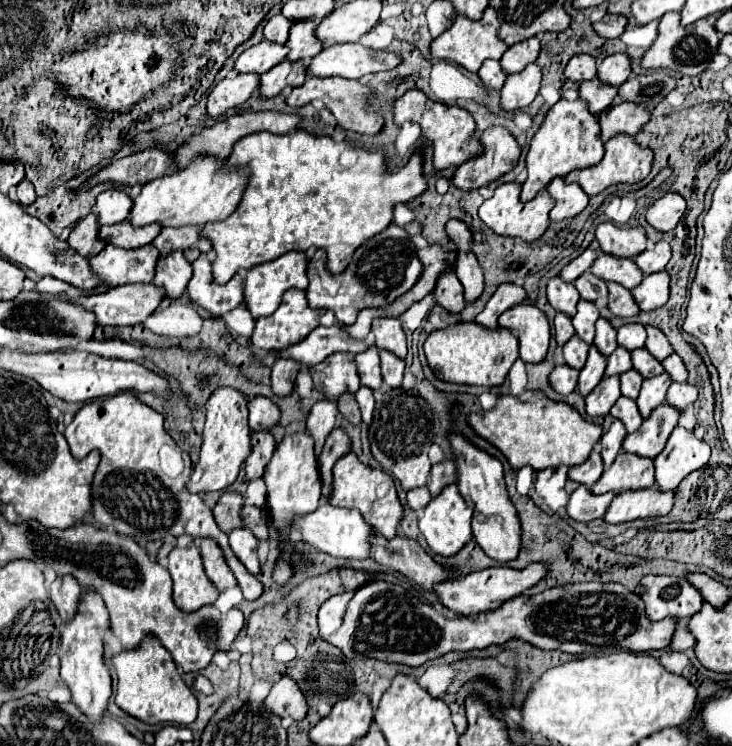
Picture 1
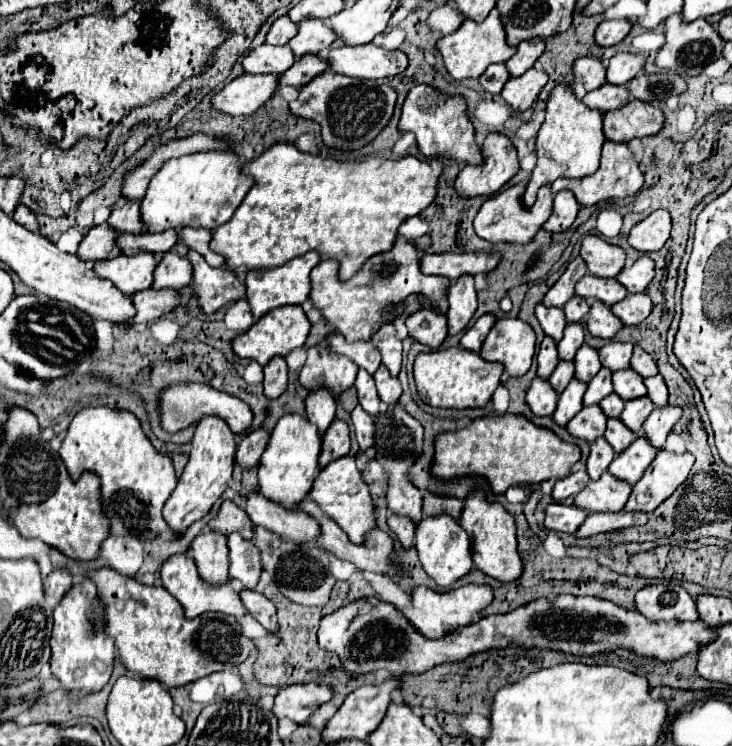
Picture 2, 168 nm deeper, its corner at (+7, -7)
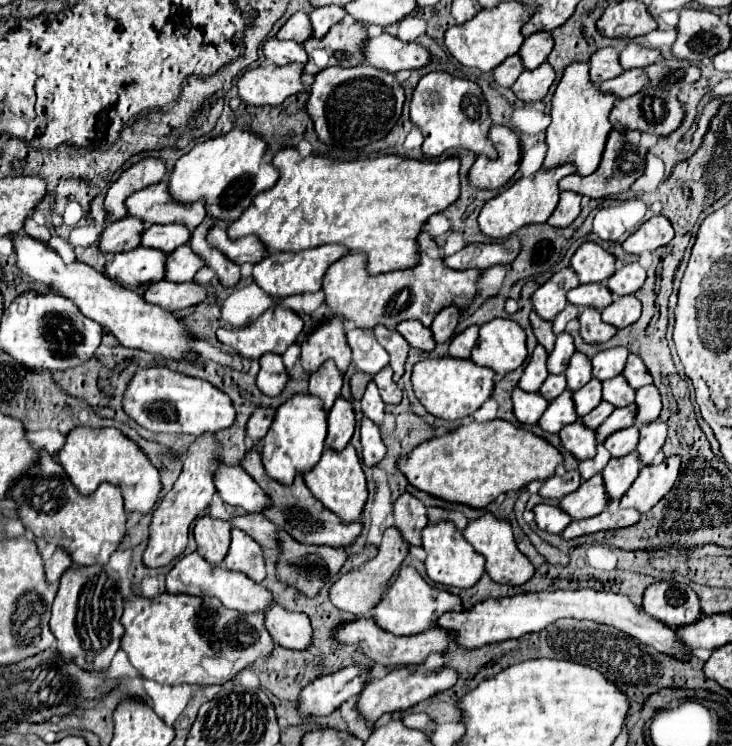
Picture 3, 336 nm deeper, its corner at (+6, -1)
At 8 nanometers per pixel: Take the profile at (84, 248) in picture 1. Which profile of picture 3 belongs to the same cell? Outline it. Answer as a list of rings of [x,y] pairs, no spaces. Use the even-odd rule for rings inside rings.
[[[125,216],[123,220],[117,220],[103,230],[103,236],[99,240],[99,248],[105,254],[133,250],[141,244],[143,232],[145,232],[143,220],[139,220],[135,216]]]

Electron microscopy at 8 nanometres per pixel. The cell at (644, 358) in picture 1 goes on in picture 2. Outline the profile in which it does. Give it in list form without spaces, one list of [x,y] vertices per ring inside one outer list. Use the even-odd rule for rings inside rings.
[[[632,368],[618,370],[618,372],[614,372],[614,392],[618,392],[618,396],[624,400],[640,398],[646,394],[644,378],[638,372],[634,372]]]

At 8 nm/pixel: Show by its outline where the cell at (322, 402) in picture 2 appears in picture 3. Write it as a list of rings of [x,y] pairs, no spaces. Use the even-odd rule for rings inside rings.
[[[327,360],[327,364],[323,364],[317,372],[309,376],[309,394],[321,398],[325,410],[329,410],[333,402],[339,398],[341,386],[343,386],[343,372],[337,370],[337,366],[331,360]]]

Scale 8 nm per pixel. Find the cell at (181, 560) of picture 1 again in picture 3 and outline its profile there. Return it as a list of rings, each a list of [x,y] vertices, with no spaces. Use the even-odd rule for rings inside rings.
[[[197,552],[181,558],[175,564],[175,568],[167,574],[167,592],[169,594],[191,594],[191,596],[215,596],[223,602],[223,606],[227,606],[231,610],[237,610],[237,612],[269,610],[275,604],[271,592],[265,586],[253,582],[243,572],[233,572],[233,570],[223,568],[223,566],[209,564]]]

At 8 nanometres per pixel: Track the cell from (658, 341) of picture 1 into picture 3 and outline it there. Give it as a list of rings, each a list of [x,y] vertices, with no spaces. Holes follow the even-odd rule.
[[[629,354],[627,364],[623,368],[623,378],[627,380],[627,384],[633,390],[639,390],[639,388],[651,384],[651,374],[647,372],[647,368],[643,368],[643,360],[639,360],[635,354]]]

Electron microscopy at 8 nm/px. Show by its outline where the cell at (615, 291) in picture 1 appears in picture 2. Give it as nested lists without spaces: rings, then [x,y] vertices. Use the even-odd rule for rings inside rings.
[[[594,300],[592,302],[592,308],[590,308],[590,318],[586,320],[588,324],[588,330],[594,334],[594,336],[600,336],[600,338],[614,338],[614,334],[624,326],[622,322],[618,322],[620,318],[614,316],[614,312],[604,306],[604,302],[598,302]]]

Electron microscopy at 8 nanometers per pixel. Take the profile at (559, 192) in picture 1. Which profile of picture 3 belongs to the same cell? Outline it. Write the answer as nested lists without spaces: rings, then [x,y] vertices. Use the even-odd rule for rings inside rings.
[[[561,192],[561,200],[551,218],[547,220],[547,224],[555,228],[565,228],[579,216],[579,212],[581,212],[581,196],[575,192]]]

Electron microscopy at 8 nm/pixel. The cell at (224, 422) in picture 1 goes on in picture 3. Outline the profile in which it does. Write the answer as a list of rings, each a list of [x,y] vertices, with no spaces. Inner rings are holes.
[[[203,434],[195,440],[195,448],[187,452],[187,458],[183,462],[181,476],[177,478],[175,486],[165,494],[161,504],[155,508],[149,526],[149,544],[143,554],[143,564],[147,568],[163,568],[183,554],[187,546],[189,524],[207,508],[211,496],[215,494],[215,486],[211,484],[211,464],[219,460],[219,446],[215,446],[213,442],[213,434]]]

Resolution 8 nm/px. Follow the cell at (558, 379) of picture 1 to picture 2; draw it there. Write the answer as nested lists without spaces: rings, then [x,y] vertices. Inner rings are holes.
[[[534,378],[534,380],[532,380],[532,386],[528,388],[526,402],[528,402],[528,406],[532,408],[534,414],[538,414],[538,416],[548,416],[548,414],[554,414],[558,396],[560,396],[560,394],[550,386],[548,380]]]

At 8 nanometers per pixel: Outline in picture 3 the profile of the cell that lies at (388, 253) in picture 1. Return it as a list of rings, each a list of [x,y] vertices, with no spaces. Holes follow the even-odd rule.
[[[429,232],[419,234],[419,252],[421,264],[411,272],[387,272],[387,274],[369,274],[367,262],[361,254],[347,254],[327,270],[323,278],[325,304],[345,320],[353,322],[357,328],[375,328],[383,324],[385,328],[395,328],[403,320],[419,320],[423,326],[431,326],[433,318],[447,306],[455,306],[459,312],[465,312],[477,294],[477,280],[483,270],[465,270],[457,272],[445,266],[443,250],[437,246]]]

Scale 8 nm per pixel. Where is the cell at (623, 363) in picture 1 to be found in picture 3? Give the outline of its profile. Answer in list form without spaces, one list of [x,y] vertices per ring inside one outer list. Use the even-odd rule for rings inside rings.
[[[589,380],[587,386],[583,386],[581,390],[573,392],[573,404],[575,404],[575,412],[577,416],[585,416],[589,414],[599,402],[601,402],[601,396],[599,396],[599,388],[601,388],[601,382],[599,380]]]

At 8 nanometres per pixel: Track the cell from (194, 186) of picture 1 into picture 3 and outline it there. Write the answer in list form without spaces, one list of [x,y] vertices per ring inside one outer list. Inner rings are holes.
[[[237,128],[229,134],[195,144],[177,160],[169,178],[169,192],[183,204],[205,198],[209,218],[235,222],[259,192],[269,190],[279,180],[279,170],[273,164],[263,164],[265,152],[267,142],[261,134]]]

